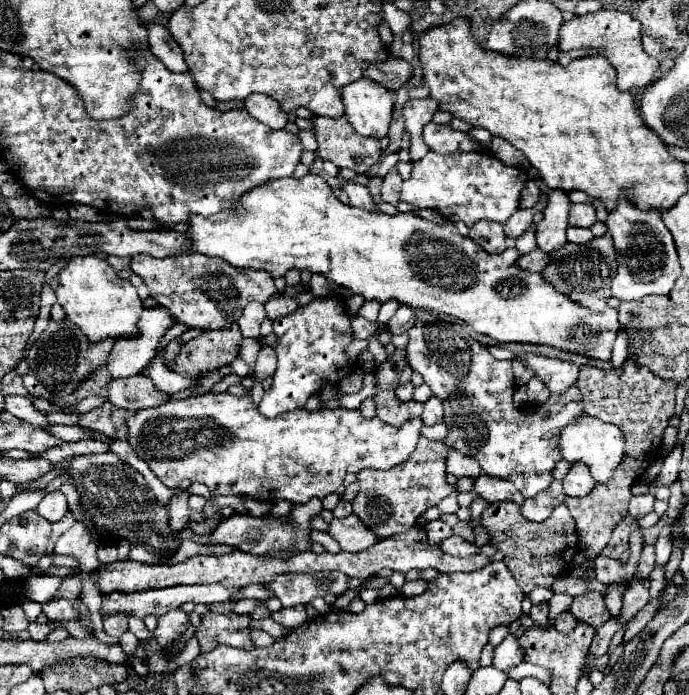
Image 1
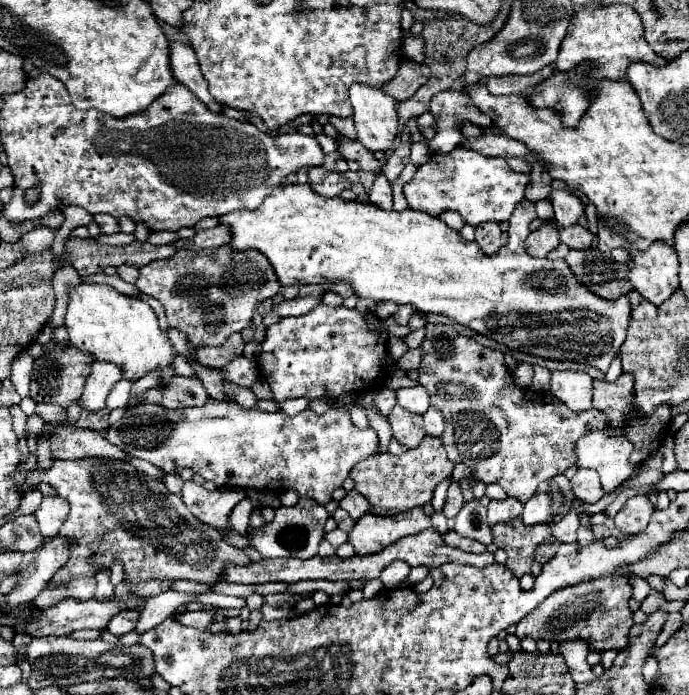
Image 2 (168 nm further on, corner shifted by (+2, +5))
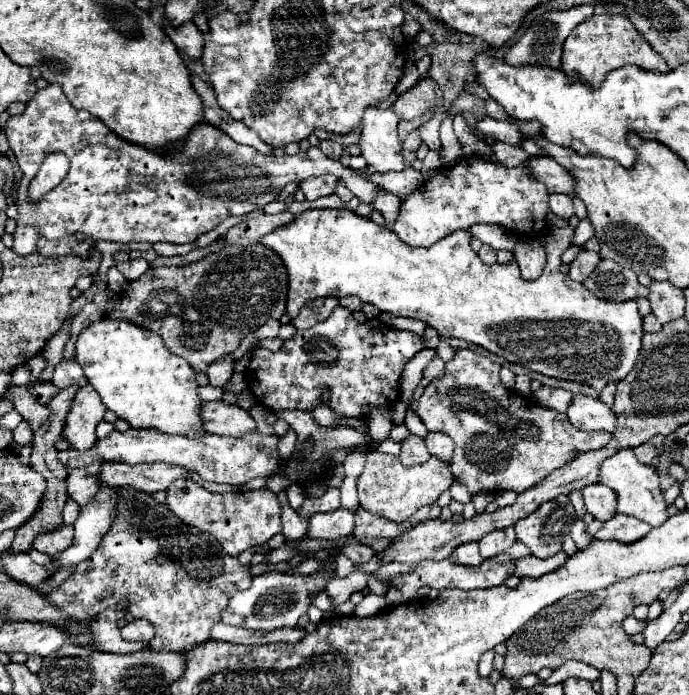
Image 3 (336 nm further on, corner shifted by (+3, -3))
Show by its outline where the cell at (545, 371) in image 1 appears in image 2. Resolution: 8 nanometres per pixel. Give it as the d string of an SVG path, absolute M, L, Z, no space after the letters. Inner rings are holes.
M551 371L551 393L573 411L591 407L593 379L583 371Z

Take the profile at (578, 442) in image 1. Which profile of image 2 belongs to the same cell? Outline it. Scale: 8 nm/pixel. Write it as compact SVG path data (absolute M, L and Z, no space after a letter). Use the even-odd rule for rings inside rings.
M591 431L583 435L575 445L577 467L595 469L601 477L605 493L613 493L623 481L637 471L629 463L633 445L625 437L607 435L607 431Z

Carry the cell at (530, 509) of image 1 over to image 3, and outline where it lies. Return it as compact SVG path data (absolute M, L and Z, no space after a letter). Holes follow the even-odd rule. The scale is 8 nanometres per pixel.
M568 497L540 505L536 513L520 519L514 525L516 539L524 543L538 559L548 559L562 549L564 537L570 535L570 527L576 521L574 507Z

